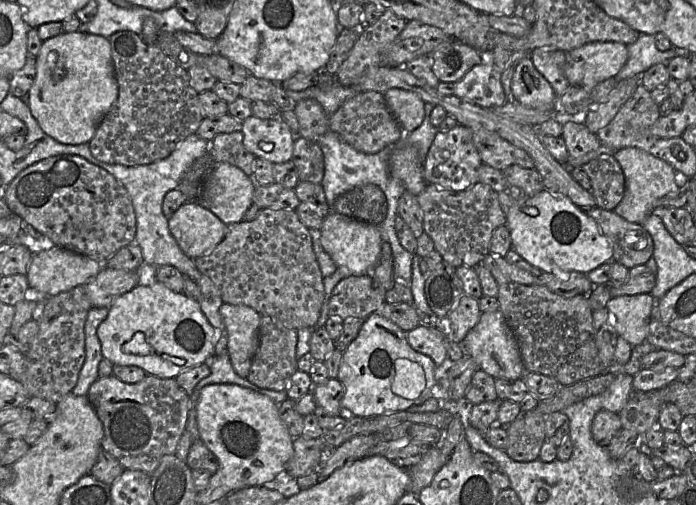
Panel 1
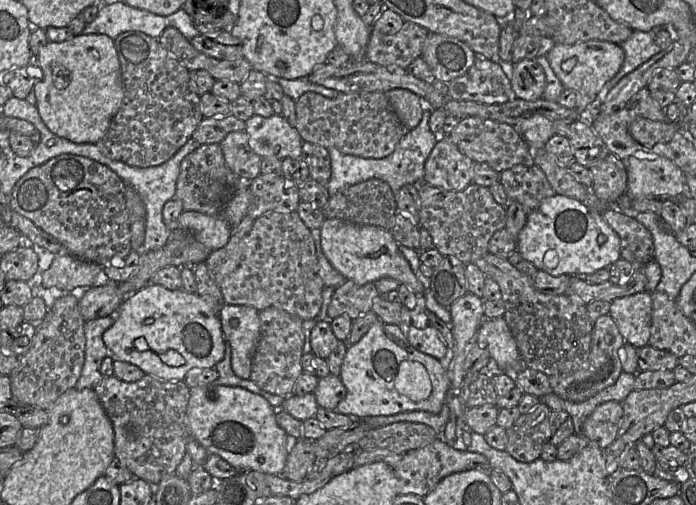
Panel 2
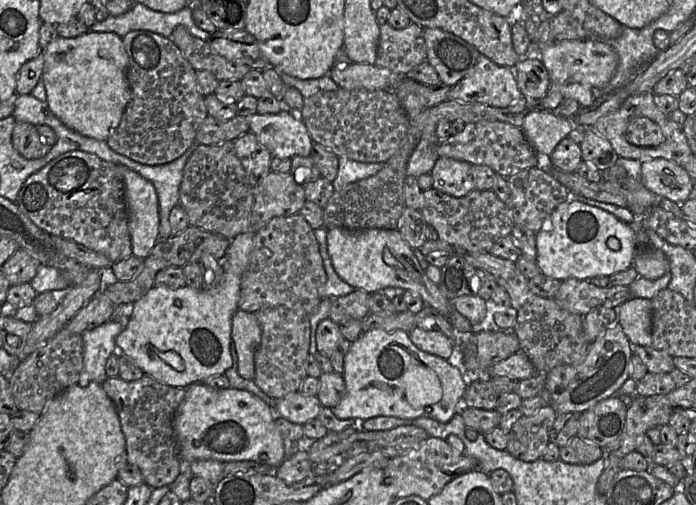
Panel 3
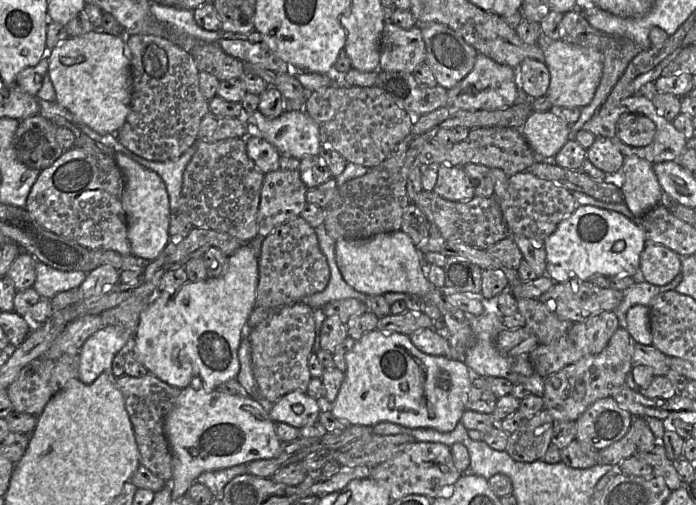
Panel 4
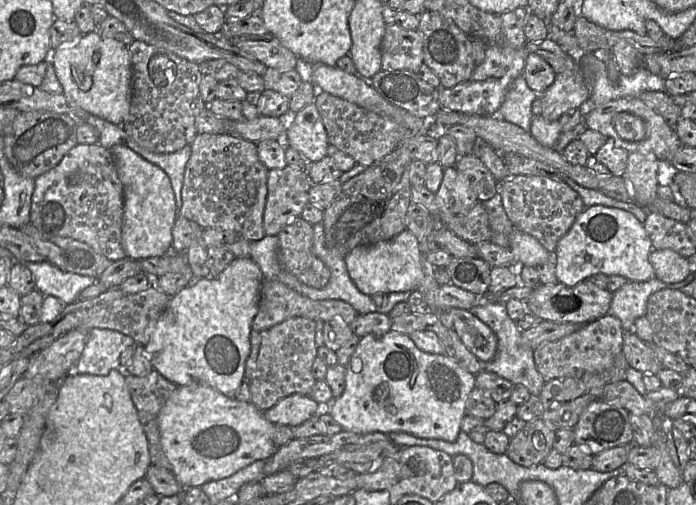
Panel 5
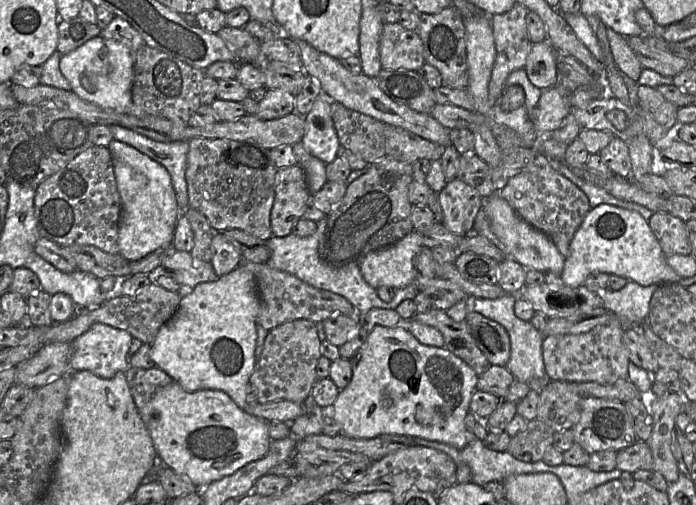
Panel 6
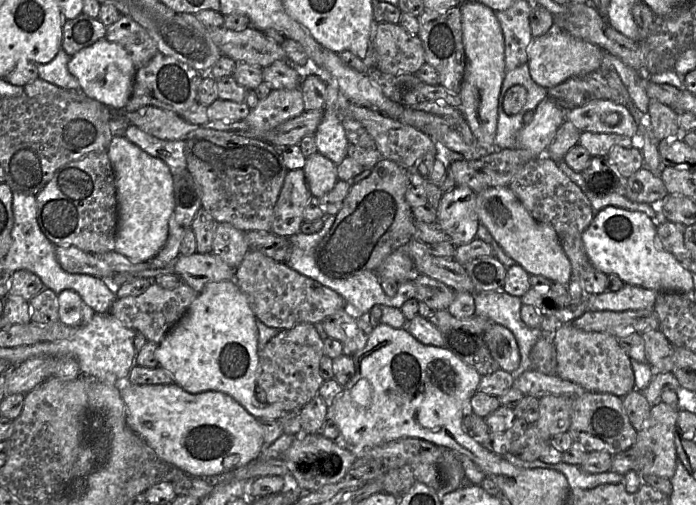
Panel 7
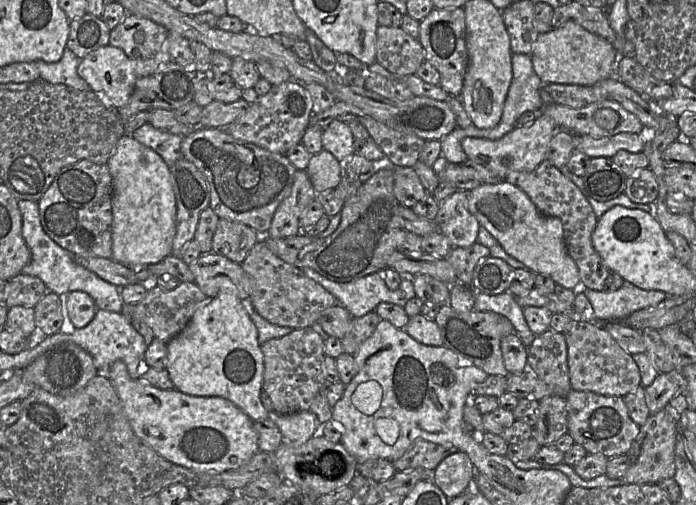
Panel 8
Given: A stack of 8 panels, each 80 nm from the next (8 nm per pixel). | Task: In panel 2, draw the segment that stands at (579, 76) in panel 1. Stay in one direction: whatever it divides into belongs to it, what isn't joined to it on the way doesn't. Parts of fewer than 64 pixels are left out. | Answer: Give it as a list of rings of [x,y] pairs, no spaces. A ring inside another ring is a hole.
[[[590,40],[572,45],[554,45],[547,58],[564,89],[573,90],[577,94],[578,116],[591,105],[606,83],[619,72],[625,54],[622,47],[616,43]]]

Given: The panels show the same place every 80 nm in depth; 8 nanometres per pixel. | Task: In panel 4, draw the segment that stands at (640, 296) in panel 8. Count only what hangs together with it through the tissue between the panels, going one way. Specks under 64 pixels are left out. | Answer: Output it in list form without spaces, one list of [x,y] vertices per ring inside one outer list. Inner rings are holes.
[[[635,282],[623,291],[623,300],[614,310],[621,328],[627,327],[627,312],[634,305],[650,305],[651,301],[660,293],[670,291],[670,283],[657,286],[649,282]]]

